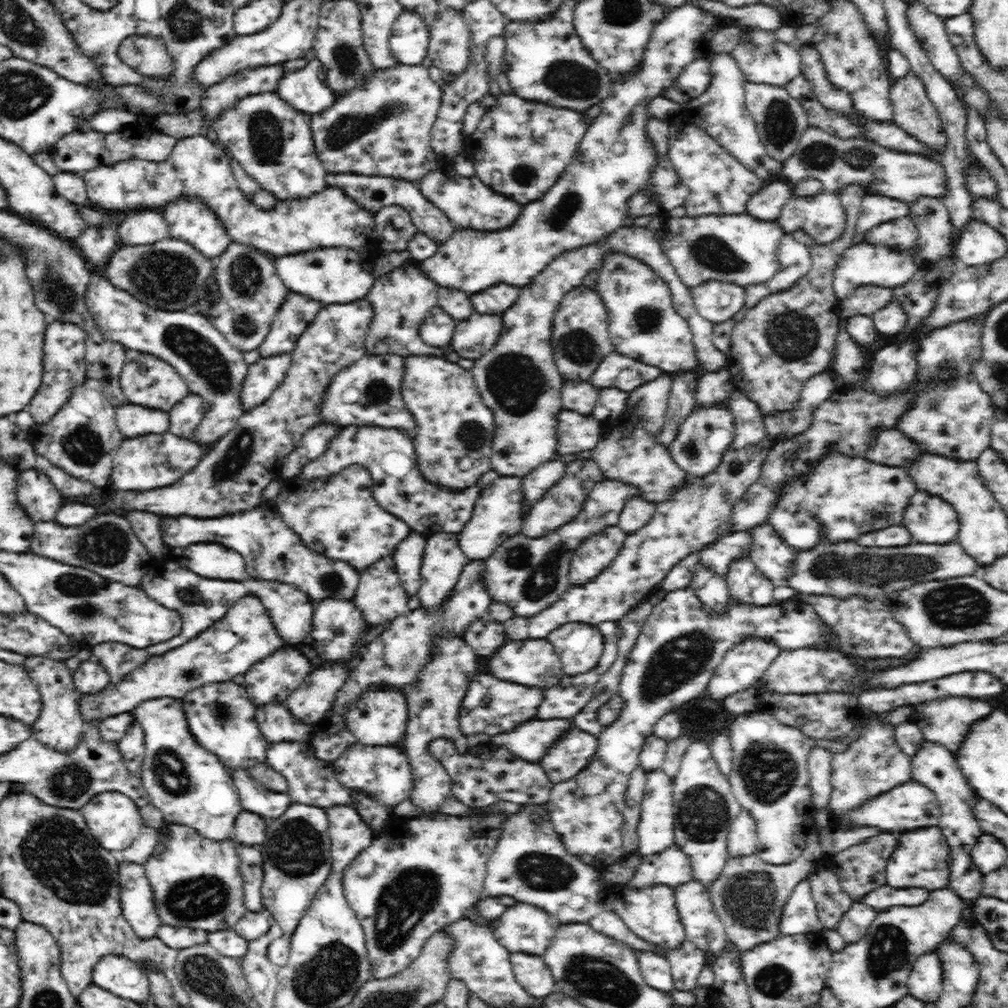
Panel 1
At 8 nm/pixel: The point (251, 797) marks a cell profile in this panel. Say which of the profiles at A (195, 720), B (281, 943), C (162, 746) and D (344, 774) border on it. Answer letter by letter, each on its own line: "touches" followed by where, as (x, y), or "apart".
A: touches (238, 768)
B: touches (282, 814)
C: touches (236, 788)
D: apart

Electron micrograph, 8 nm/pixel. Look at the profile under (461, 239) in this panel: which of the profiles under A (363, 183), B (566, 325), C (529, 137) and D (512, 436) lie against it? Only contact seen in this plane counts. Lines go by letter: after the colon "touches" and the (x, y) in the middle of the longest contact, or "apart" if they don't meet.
A: touches (449, 236)
B: apart
C: touches (565, 168)
D: touches (568, 250)

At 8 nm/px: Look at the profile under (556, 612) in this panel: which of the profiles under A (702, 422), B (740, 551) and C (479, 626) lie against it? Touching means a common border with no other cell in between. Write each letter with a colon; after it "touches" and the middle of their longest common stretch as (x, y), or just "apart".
A: touches (726, 448)
B: touches (709, 544)
C: touches (503, 632)

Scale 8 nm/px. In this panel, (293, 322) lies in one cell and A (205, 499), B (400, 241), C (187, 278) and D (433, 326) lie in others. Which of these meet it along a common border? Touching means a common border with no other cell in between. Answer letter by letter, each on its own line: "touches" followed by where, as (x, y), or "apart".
A: touches (306, 328)
B: apart
C: apart
D: apart

